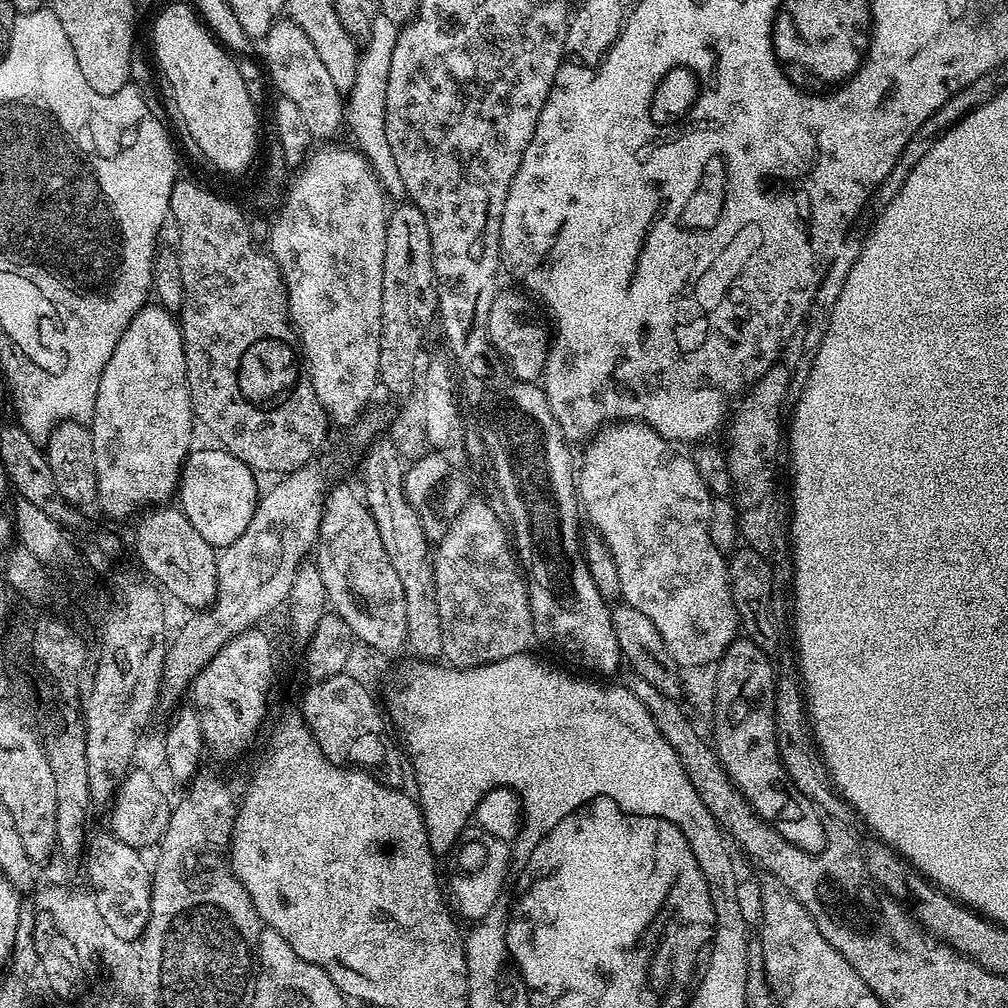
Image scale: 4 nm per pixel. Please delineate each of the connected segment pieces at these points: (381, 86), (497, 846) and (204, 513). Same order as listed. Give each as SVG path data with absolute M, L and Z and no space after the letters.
M382 14L375 15L370 24L370 38L366 44L366 52L364 51L359 55L356 63L355 70L355 82L352 83L351 88L348 90L349 98L346 98L346 104L348 100L348 108L346 110L346 120L348 126L354 136L353 143L357 146L357 149L363 153L369 162L369 167L374 173L381 184L381 188L385 193L394 200L403 199L407 192L405 190L405 184L402 182L402 178L398 174L398 166L395 165L394 154L391 153L388 139L386 139L385 130L385 104L386 104L386 88L388 86L388 74L390 74L390 63L392 63L392 52L394 52L394 46L396 46L396 40L399 34L399 25L396 25L392 19L386 18Z
M469 826L456 843L456 870L452 878L452 892L459 912L471 922L478 922L493 913L498 897L503 895L512 852L507 841L478 828Z
M193 449L184 460L177 484L177 497L181 511L187 516L196 532L221 550L234 543L249 526L260 496L256 490L255 471L225 449Z

